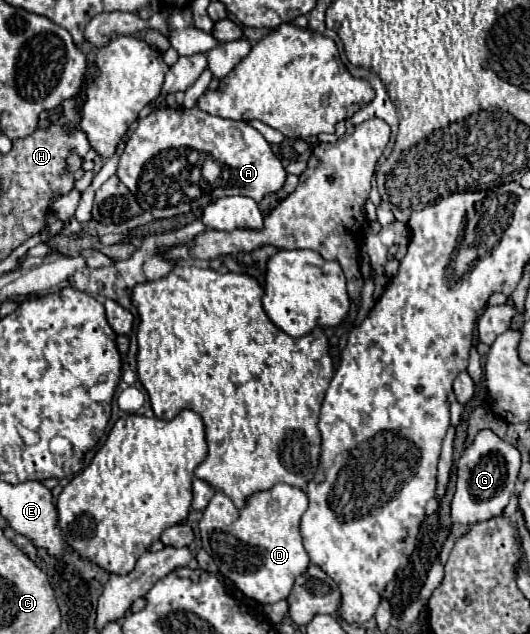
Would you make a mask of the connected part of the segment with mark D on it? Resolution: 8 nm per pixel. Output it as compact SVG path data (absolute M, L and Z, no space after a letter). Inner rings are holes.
M277 483L269 491L253 493L247 499L245 507L241 509L235 507L233 501L223 491L217 491L209 501L209 505L203 509L203 517L199 521L203 549L213 557L221 573L227 575L237 585L237 589L243 591L247 597L255 599L261 605L277 603L281 599L287 599L295 577L299 573L305 573L309 567L309 555L303 547L299 533L299 519L305 513L305 509L307 509L307 495L299 487L291 487L285 483Z

